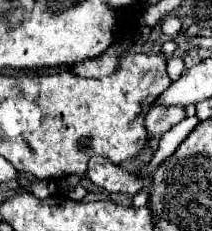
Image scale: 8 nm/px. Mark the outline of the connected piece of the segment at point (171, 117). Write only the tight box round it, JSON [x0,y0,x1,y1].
[145,105,185,137]

